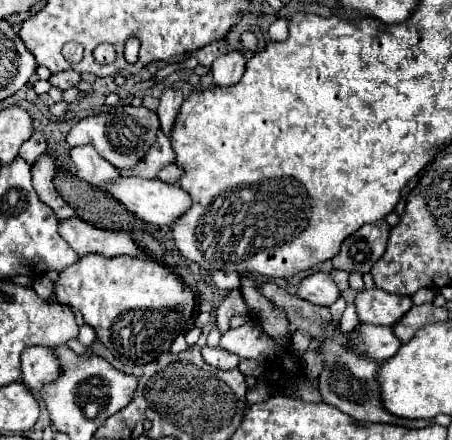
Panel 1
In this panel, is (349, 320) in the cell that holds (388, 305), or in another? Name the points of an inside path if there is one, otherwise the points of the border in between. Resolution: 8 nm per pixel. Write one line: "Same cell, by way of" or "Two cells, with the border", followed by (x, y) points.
Two cells, with the border (354, 303), (356, 305), (357, 315), (361, 323)

